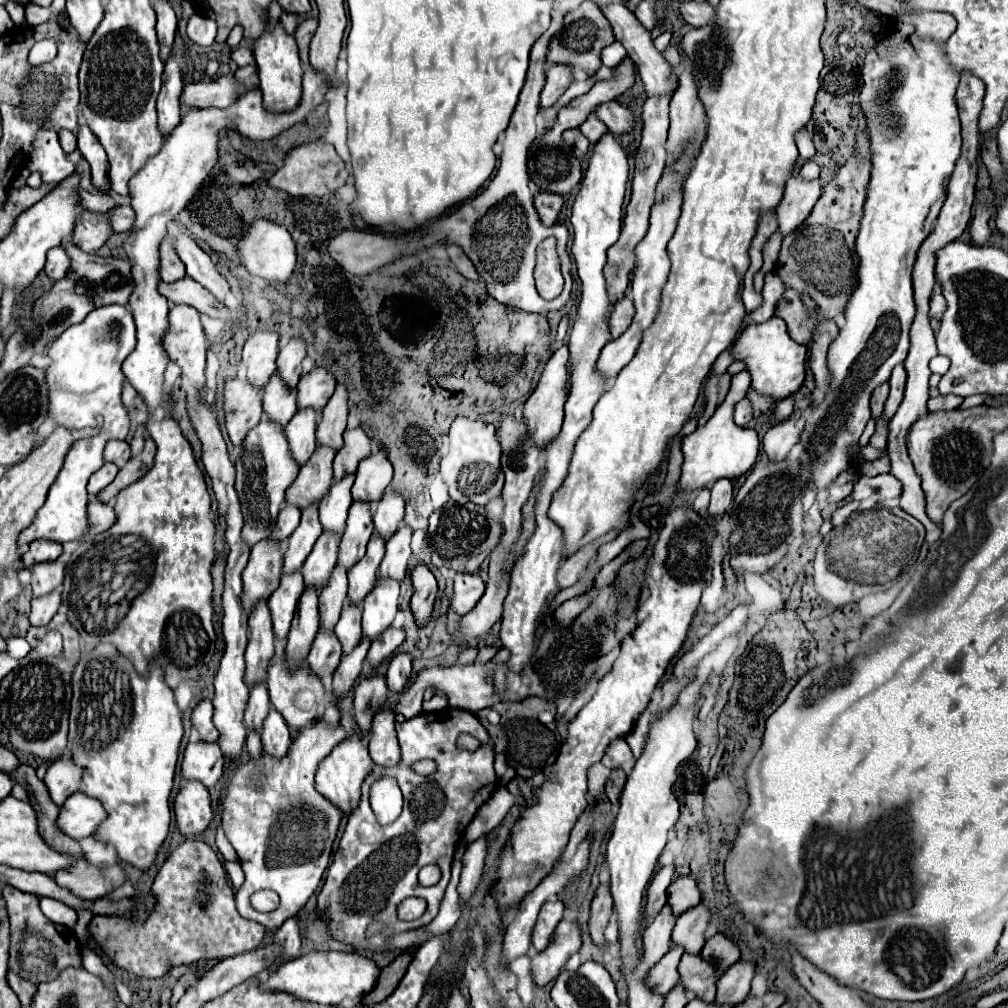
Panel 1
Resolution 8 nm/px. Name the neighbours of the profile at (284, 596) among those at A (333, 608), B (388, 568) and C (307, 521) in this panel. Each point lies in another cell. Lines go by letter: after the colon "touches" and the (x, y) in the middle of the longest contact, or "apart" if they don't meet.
A: apart
B: apart
C: touches (291, 572)

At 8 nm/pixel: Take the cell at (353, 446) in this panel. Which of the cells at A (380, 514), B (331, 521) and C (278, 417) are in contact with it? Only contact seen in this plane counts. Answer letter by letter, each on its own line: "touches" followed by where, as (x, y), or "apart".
A: apart
B: touches (343, 477)
C: apart

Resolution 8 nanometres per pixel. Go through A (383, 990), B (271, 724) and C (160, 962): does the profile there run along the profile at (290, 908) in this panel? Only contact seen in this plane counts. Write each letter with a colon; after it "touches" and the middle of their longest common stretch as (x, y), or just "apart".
A: apart
B: touches (284, 754)
C: touches (243, 915)

